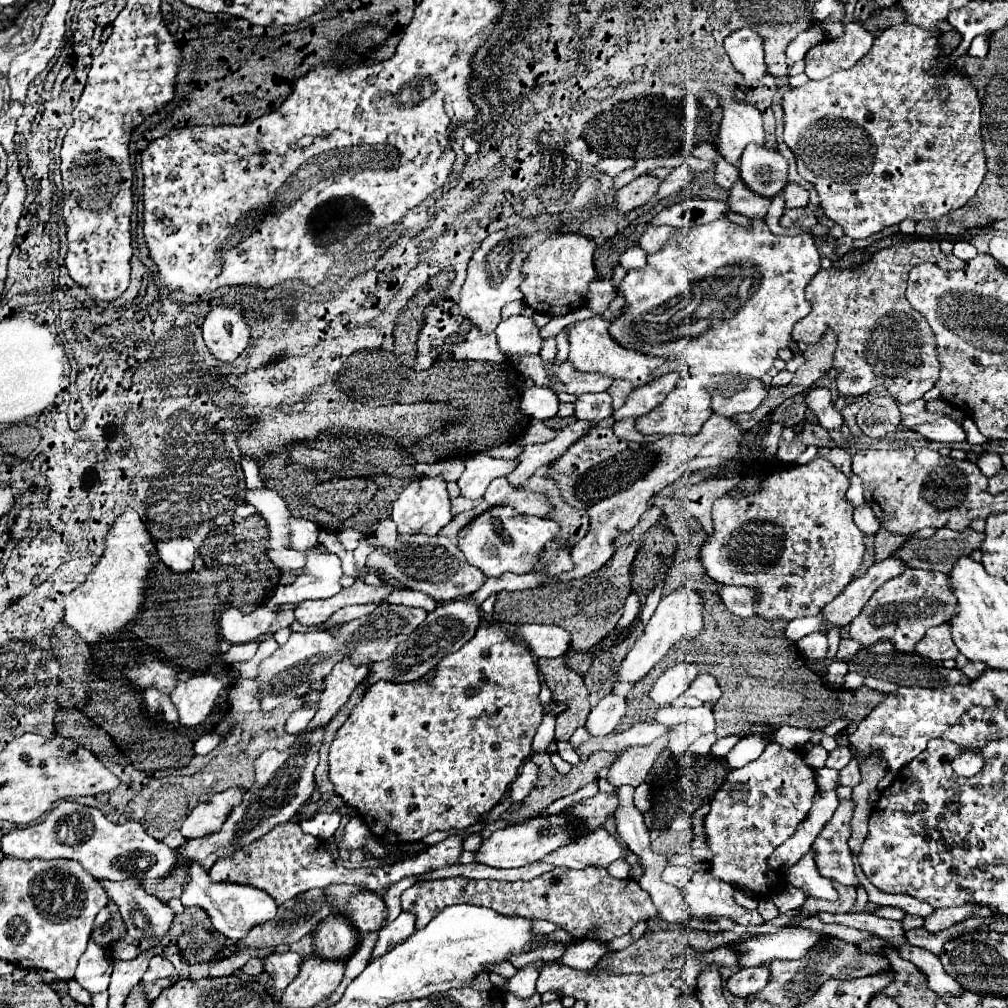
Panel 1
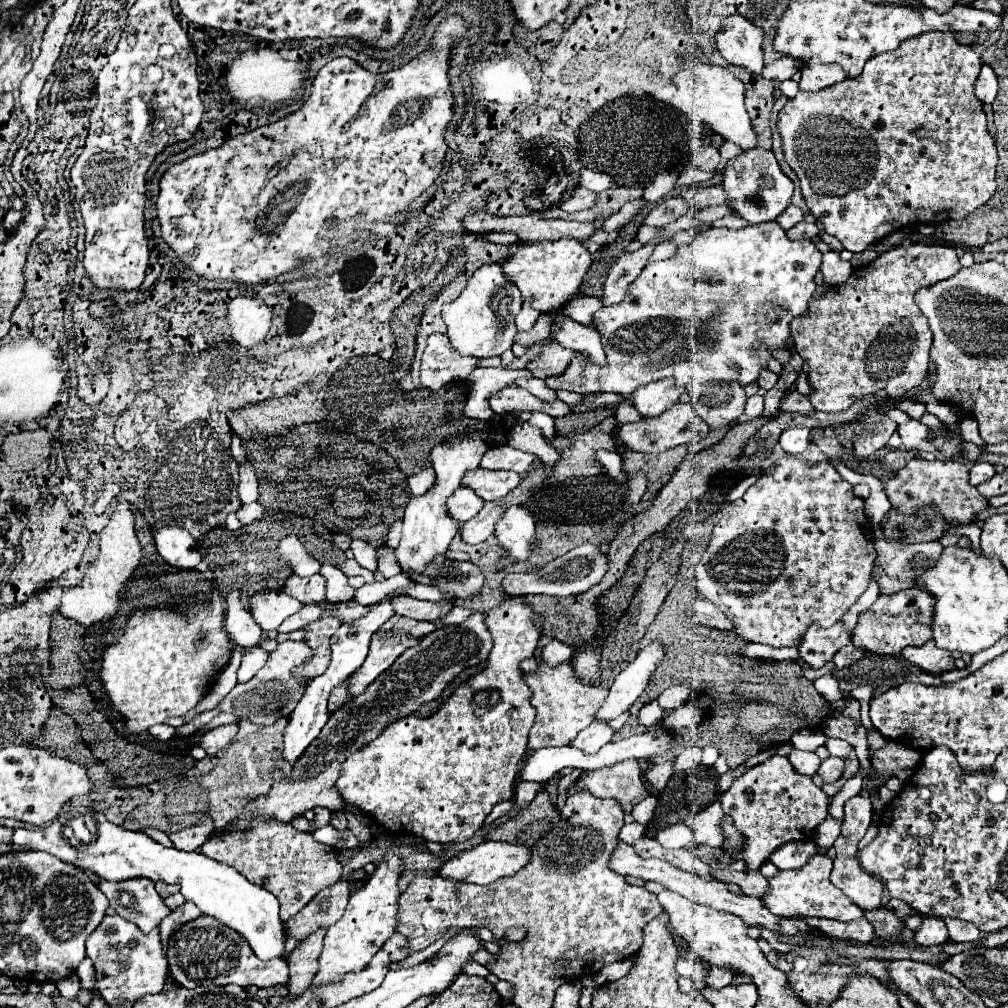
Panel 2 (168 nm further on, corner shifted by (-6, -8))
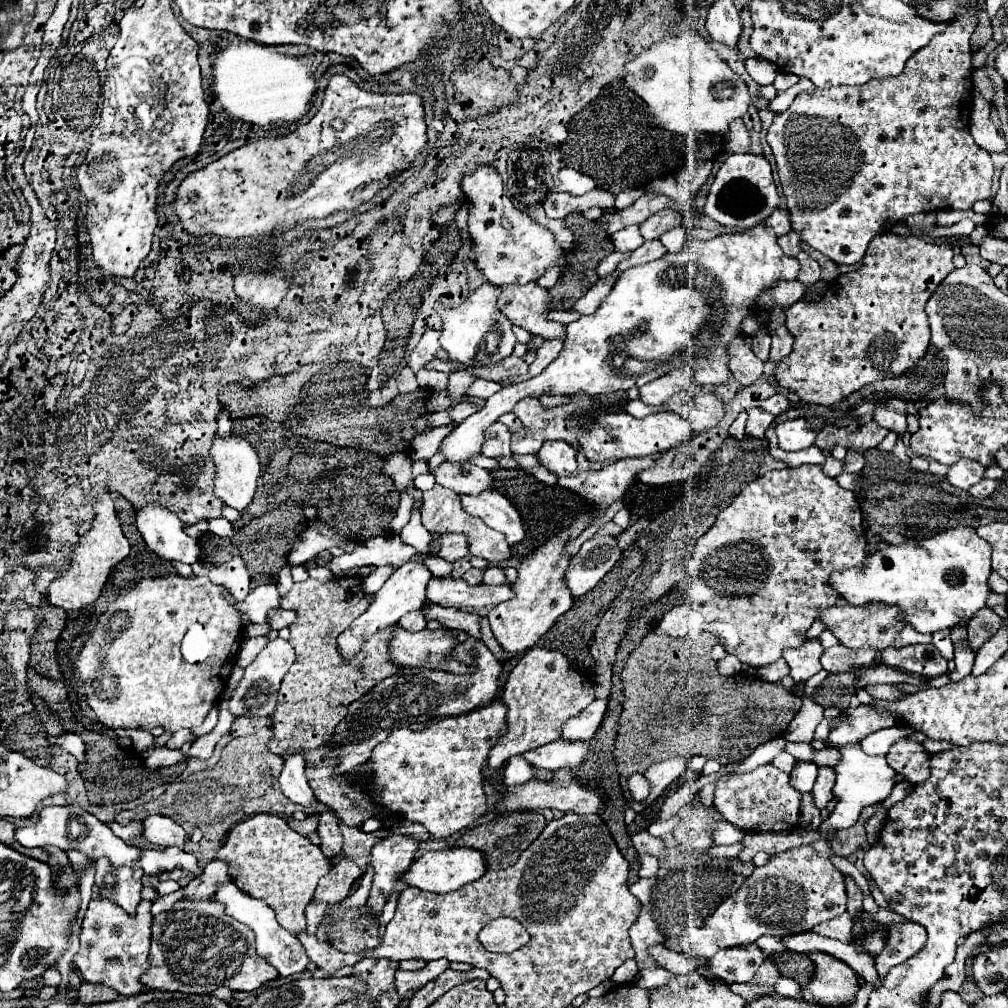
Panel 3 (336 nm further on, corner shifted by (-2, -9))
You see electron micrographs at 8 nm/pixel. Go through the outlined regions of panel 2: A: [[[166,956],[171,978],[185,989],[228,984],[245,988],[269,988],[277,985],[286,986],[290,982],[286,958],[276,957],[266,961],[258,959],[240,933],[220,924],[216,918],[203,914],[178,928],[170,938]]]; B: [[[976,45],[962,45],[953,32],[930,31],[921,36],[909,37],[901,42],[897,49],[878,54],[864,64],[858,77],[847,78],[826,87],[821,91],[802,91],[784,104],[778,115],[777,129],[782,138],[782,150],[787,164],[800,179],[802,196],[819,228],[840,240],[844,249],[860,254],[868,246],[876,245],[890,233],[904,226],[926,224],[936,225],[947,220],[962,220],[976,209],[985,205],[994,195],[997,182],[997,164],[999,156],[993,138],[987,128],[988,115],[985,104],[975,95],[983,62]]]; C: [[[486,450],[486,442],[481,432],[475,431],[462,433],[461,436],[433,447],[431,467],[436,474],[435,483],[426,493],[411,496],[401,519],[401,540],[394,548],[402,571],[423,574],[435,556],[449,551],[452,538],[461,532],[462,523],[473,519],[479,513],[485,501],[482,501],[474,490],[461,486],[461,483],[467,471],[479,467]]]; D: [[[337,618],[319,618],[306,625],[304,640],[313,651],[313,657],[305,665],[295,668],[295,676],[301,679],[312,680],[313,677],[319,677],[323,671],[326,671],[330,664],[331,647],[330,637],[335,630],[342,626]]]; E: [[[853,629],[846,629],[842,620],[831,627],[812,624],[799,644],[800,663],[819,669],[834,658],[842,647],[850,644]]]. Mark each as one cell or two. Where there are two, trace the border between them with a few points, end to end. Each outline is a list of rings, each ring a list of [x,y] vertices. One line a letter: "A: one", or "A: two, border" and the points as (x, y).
A: one
B: one
C: two, border (461, 486), (446, 499), (446, 511), (461, 523)
D: one
E: one

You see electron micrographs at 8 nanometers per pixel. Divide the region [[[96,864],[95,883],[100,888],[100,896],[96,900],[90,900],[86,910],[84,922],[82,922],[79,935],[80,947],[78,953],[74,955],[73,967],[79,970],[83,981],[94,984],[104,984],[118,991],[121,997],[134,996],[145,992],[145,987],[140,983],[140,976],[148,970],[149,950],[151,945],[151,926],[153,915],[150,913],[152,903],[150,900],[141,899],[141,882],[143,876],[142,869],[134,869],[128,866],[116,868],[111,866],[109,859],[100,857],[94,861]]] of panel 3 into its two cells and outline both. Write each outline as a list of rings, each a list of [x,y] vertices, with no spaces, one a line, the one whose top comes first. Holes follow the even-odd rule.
[[[106,857],[98,858],[94,864],[96,864],[95,883],[100,888],[100,896],[115,902],[130,917],[134,917],[141,902],[143,870],[128,866],[116,868],[110,865]]]
[[[104,897],[90,900],[79,935],[80,947],[73,959],[73,967],[79,970],[83,981],[110,986],[116,989],[121,997],[145,992],[140,976],[150,966],[152,903],[150,900],[141,899],[134,917],[130,917],[121,906]]]

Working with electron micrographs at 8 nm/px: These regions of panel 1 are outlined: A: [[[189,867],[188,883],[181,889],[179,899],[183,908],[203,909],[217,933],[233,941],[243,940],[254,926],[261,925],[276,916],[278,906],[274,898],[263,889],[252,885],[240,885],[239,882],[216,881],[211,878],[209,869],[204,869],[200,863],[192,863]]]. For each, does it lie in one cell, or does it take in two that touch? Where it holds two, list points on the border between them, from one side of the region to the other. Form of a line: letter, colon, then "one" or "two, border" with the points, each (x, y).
A: one

